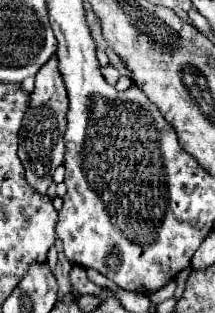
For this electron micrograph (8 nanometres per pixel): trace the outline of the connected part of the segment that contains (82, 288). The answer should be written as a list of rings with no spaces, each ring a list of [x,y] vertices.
[[[72,265],[72,271],[68,275],[72,289],[78,295],[98,295],[98,285],[94,285],[88,277],[86,277],[86,269],[82,265]]]

